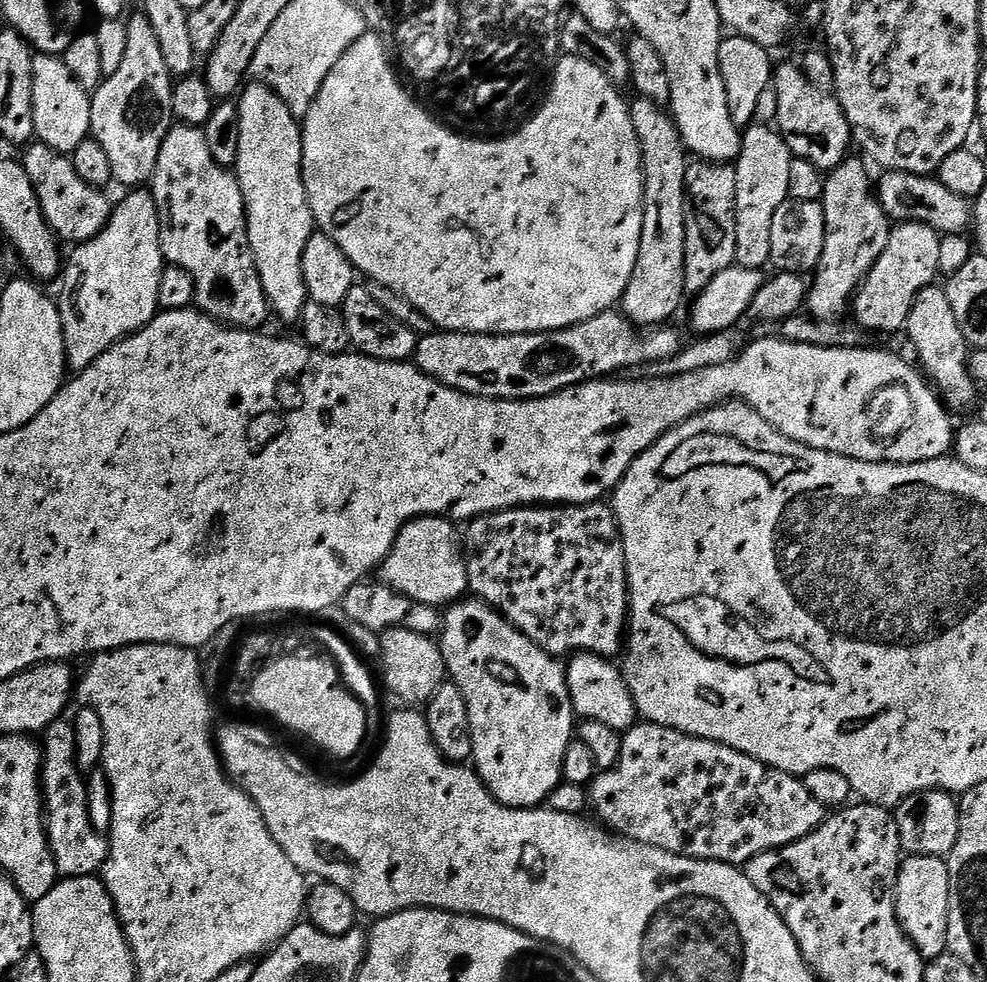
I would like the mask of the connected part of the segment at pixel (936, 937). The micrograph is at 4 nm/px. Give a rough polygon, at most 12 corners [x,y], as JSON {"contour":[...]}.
{"contour":[[909,855],[896,917],[925,961],[948,946],[950,874]]}

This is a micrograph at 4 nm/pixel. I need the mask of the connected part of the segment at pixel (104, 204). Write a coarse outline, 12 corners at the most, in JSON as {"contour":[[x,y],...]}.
{"contour":[[34,142],[21,164],[52,232],[84,243],[112,202],[71,159]]}

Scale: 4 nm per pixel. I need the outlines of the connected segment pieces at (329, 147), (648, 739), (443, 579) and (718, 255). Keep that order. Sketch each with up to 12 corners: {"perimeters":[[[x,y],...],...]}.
{"perimeters":[[[365,34],[302,118],[315,227],[437,329],[615,309],[644,167],[561,55],[502,142]],[[637,722],[590,785],[618,836],[746,866],[826,809],[803,779]],[[419,516],[378,576],[395,592],[448,606],[468,592],[457,525]],[[692,162],[691,211],[712,227],[684,245],[684,291],[736,264],[736,170]]]}

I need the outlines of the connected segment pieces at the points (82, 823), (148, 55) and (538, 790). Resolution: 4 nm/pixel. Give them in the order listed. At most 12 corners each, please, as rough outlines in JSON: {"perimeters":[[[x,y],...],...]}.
{"perimeters":[[[68,718],[42,734],[44,826],[57,873],[94,876],[92,825]],[[142,12],[91,95],[113,181],[151,181],[174,83]],[[483,600],[438,643],[476,775],[543,805],[574,739],[561,661]]]}

